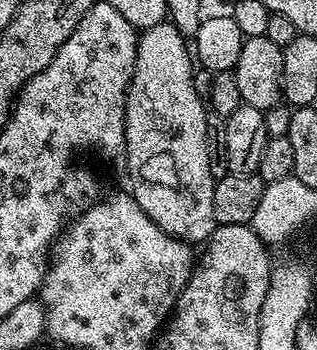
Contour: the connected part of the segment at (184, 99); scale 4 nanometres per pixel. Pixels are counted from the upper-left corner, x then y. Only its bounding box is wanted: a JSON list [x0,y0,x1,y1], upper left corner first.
[126,21,218,244]

